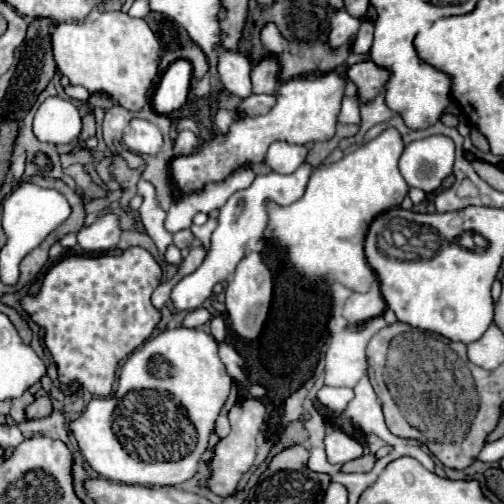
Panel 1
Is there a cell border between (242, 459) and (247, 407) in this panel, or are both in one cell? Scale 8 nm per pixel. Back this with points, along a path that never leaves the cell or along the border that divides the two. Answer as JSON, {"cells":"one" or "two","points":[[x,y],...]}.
{"cells":"one","points":[[244,433]]}

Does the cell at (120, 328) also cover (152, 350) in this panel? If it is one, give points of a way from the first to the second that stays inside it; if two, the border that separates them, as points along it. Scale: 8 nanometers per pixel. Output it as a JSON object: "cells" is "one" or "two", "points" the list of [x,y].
{"cells":"two","points":[[94,397],[105,398],[113,395],[118,379],[118,370],[123,361],[130,357],[134,350],[142,347],[157,332]]}

